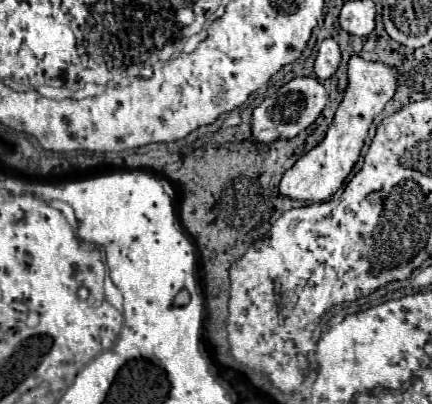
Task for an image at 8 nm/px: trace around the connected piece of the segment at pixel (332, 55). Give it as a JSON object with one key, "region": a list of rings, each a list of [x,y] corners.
{"region":[[[325,39],[319,45],[319,53],[317,53],[317,59],[315,59],[315,75],[321,81],[323,79],[329,79],[337,71],[339,61],[341,61],[339,45],[333,39]]]}

